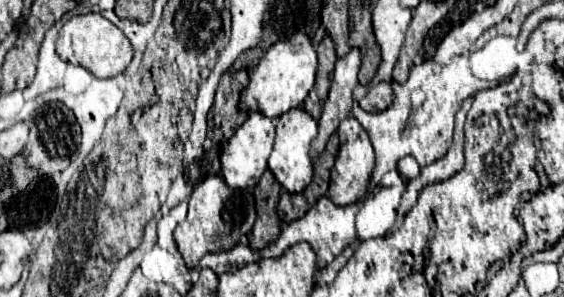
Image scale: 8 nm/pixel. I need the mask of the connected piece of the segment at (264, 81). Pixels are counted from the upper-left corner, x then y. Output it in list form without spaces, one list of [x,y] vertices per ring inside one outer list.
[[[296,33],[288,41],[272,45],[260,63],[250,73],[248,87],[240,93],[240,109],[246,113],[262,113],[268,119],[278,119],[290,109],[302,107],[316,77],[316,51],[304,33]]]

